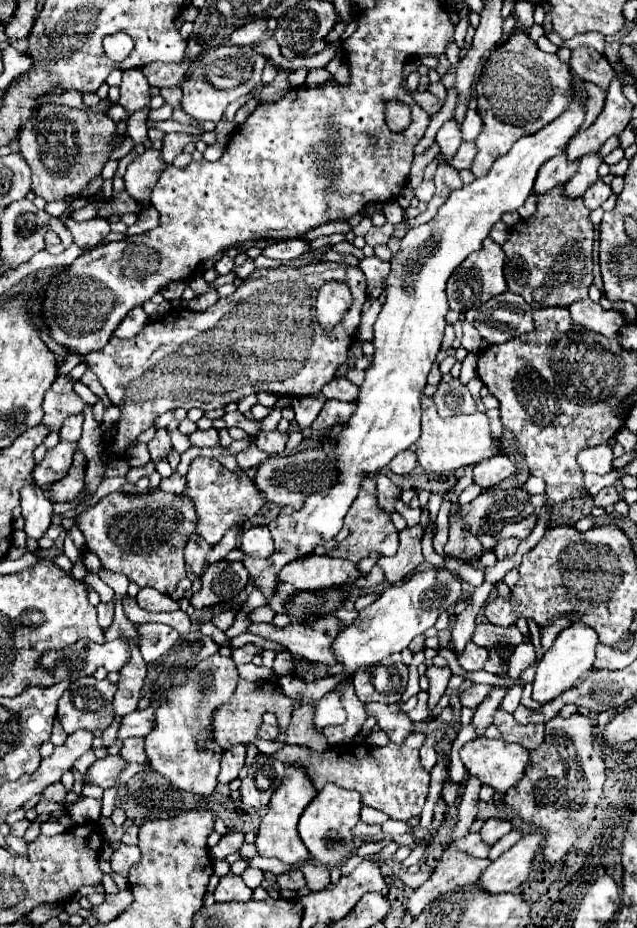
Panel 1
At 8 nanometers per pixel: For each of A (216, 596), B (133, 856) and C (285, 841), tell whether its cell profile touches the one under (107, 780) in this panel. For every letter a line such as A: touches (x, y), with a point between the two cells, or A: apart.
A: apart
B: apart
C: apart

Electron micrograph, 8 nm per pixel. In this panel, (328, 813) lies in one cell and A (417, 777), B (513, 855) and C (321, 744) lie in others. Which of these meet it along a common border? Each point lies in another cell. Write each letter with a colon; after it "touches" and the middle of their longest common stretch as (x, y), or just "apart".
A: touches (345, 788)
B: apart
C: apart

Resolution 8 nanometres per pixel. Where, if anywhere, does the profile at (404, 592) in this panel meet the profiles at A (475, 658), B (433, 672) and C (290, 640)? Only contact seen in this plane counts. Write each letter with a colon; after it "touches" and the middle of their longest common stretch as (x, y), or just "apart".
A: apart
B: apart
C: touches (332, 644)

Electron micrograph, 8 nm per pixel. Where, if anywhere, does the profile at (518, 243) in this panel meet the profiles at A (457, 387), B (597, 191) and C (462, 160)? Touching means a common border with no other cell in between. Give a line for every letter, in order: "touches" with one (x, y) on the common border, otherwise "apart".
A: apart
B: touches (586, 205)
C: apart

